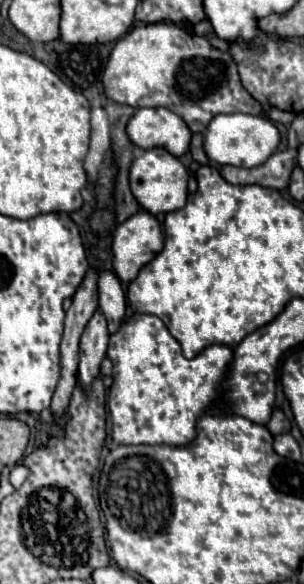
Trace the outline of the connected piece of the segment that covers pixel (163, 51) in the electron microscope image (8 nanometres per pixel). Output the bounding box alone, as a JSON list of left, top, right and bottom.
[102,23,262,133]

